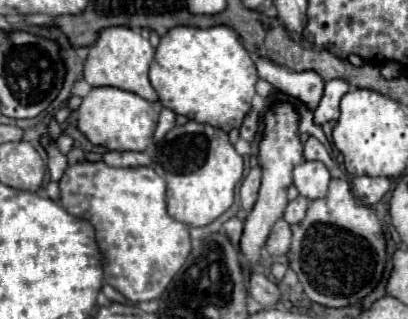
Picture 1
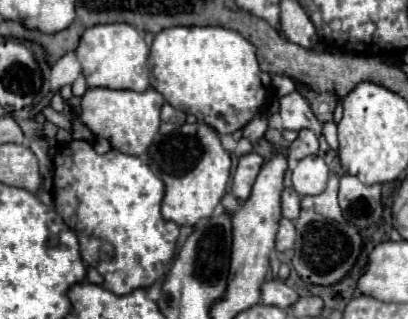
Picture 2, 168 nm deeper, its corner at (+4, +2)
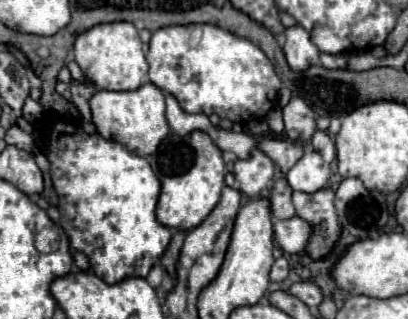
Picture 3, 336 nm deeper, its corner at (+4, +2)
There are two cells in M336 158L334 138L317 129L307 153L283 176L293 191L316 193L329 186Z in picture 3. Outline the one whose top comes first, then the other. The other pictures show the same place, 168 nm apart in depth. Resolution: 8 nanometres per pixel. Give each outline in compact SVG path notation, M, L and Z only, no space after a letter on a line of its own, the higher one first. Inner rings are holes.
M317 129L316 132L314 132L309 148L320 153L326 163L331 165L336 163L337 151L334 138L329 136L327 131Z
M308 148L296 165L284 174L293 191L316 193L329 186L333 165L326 163L320 153Z

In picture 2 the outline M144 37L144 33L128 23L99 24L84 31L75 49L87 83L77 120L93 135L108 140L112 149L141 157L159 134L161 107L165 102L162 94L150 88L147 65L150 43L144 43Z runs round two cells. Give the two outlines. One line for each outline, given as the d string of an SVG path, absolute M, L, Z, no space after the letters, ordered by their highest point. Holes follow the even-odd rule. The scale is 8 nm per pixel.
M128 23L99 24L86 29L75 53L80 60L87 88L103 87L136 92L151 89L147 65L150 43L144 43L144 37L144 33Z
M95 87L87 88L81 99L77 120L93 135L108 140L116 151L141 157L147 154L155 135L159 134L161 107L165 102L162 94L154 88L136 92Z

